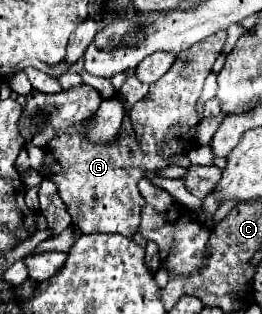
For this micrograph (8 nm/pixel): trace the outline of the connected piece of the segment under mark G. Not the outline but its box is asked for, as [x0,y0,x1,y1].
[43,31,227,237]

